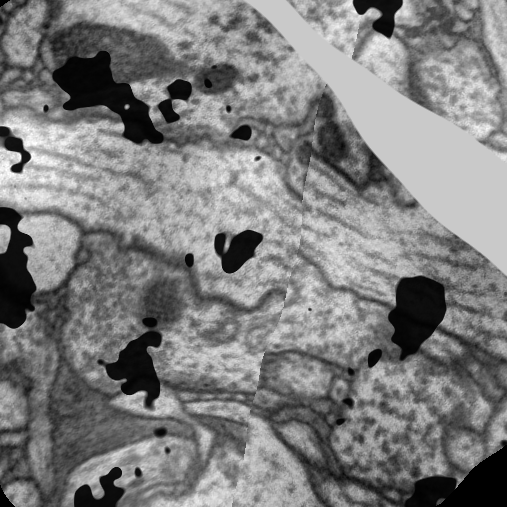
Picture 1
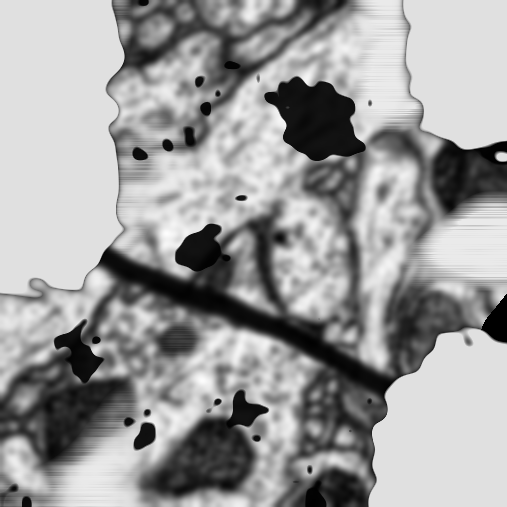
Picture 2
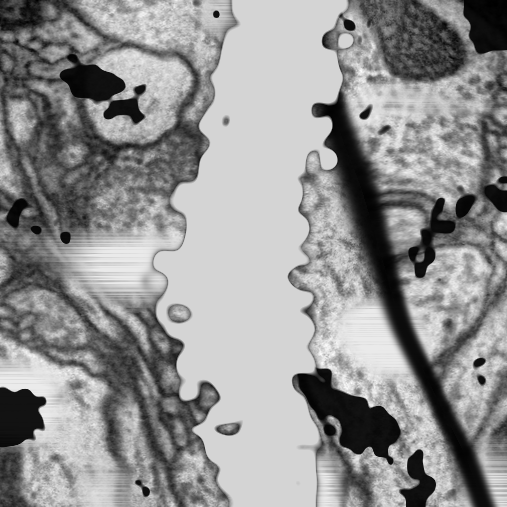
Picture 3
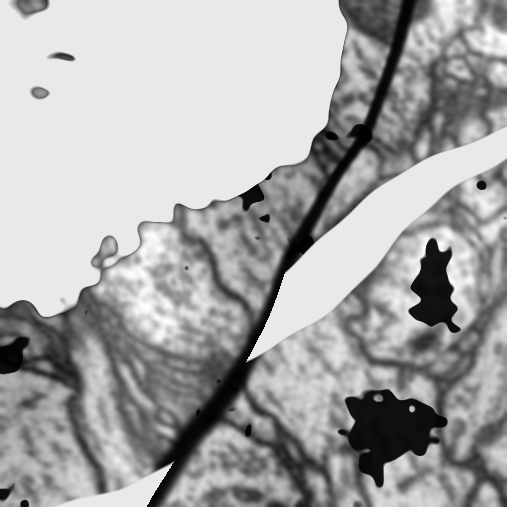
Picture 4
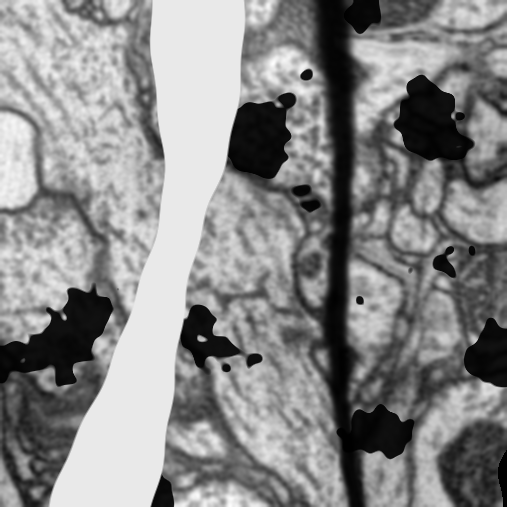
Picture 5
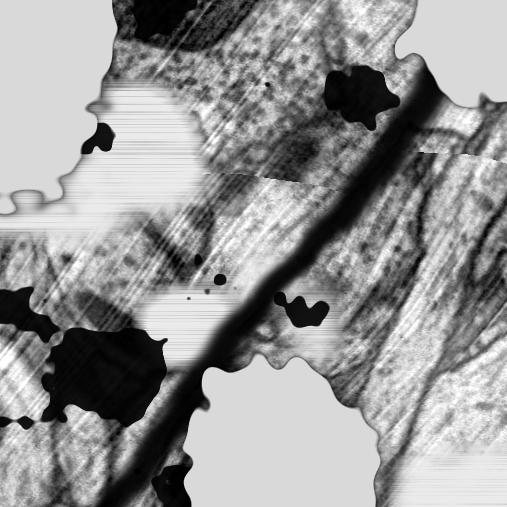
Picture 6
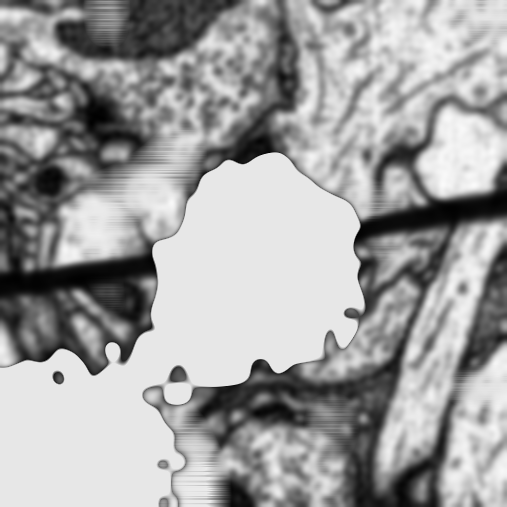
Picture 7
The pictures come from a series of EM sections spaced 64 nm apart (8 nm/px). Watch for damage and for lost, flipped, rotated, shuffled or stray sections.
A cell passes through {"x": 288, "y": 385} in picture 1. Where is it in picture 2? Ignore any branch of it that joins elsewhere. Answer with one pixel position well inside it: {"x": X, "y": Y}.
{"x": 152, "y": 33}

